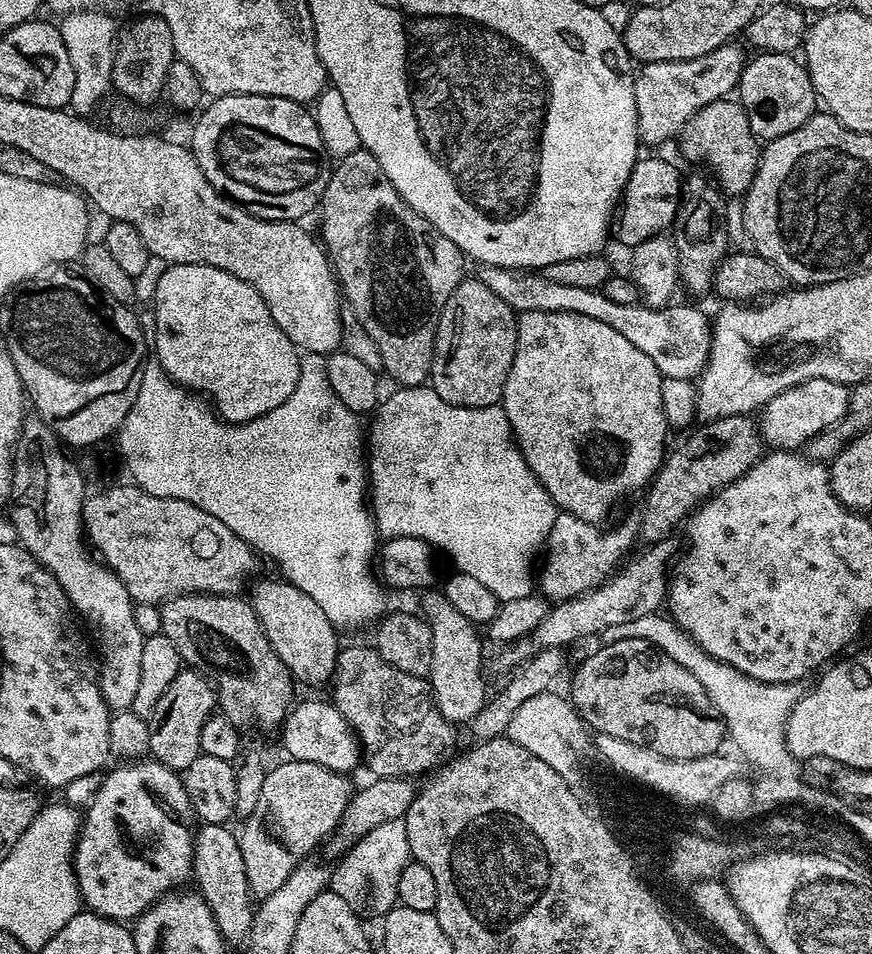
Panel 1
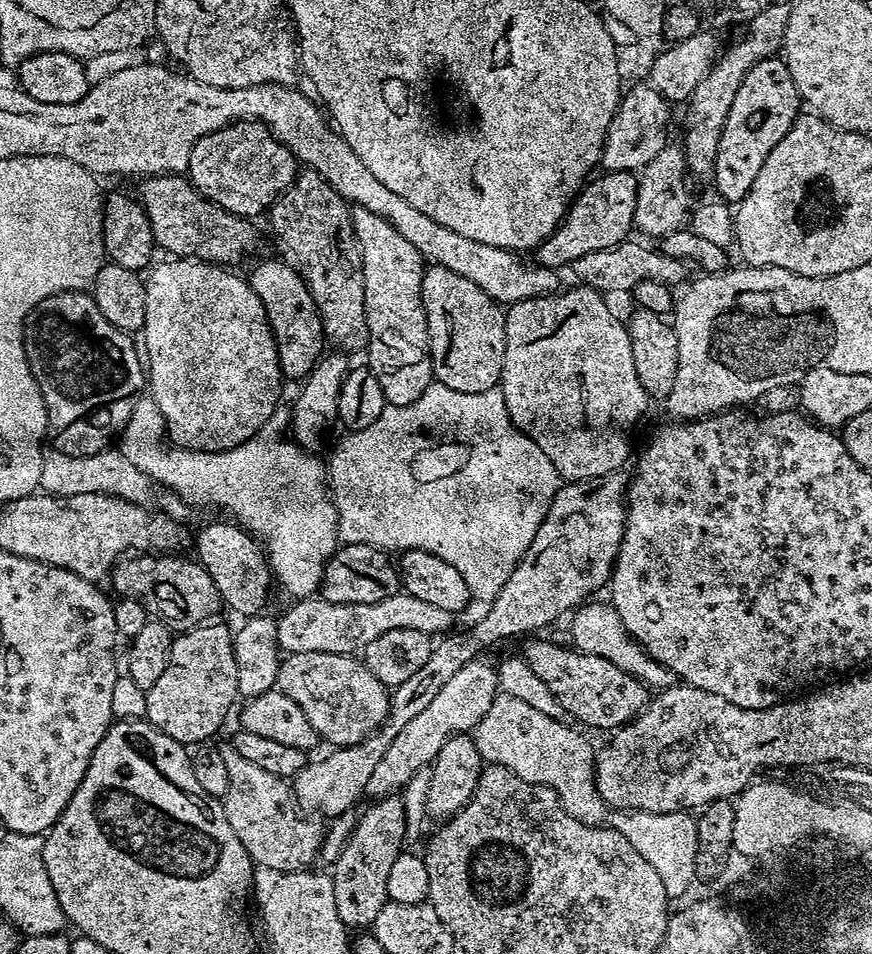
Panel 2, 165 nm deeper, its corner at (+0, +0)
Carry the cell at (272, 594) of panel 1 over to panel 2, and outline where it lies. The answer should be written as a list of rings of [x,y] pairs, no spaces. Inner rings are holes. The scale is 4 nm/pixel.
[[[235,522],[224,523],[228,524],[208,524],[197,536],[195,533],[195,559],[199,560],[201,566],[206,570],[206,574],[210,574],[210,578],[214,578],[214,586],[218,586],[218,594],[225,609],[233,608],[240,615],[240,618],[257,616],[268,608],[266,606],[268,604],[268,595],[272,592],[272,584],[274,588],[274,577],[268,557],[265,549],[258,543],[257,537],[253,536],[251,532]]]

